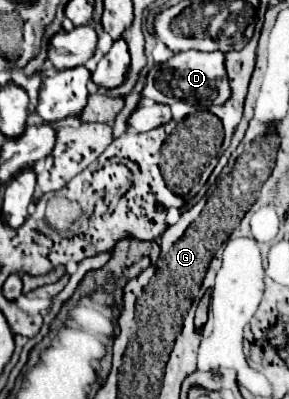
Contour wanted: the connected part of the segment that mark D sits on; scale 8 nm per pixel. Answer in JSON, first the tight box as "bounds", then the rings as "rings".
{"bounds":[141,51,231,107],"rings":[[[221,51],[175,53],[161,67],[153,67],[147,73],[147,81],[141,89],[141,97],[153,99],[155,103],[163,103],[163,105],[173,105],[177,101],[185,101],[189,105],[201,105],[201,107],[223,105],[231,97],[227,73],[225,73],[225,67],[223,67],[223,53]]]}

